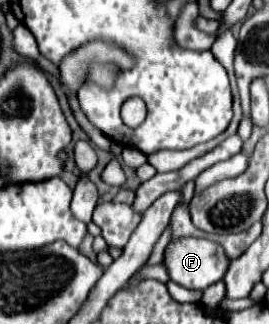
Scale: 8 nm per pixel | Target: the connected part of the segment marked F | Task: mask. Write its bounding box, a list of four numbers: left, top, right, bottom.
[165,239,229,291]

